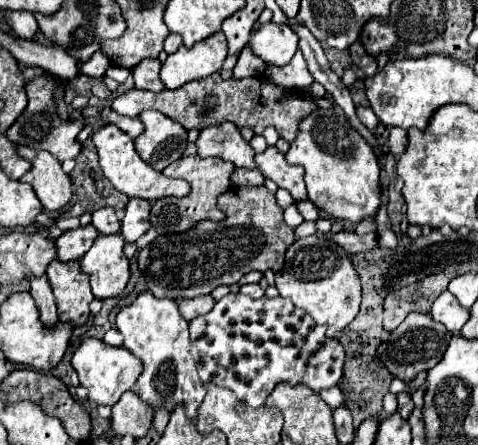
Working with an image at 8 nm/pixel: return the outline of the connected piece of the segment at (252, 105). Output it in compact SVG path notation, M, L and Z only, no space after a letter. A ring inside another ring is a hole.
M218 72L202 80L192 80L178 90L162 90L158 94L150 90L134 88L118 96L112 104L112 110L124 116L138 116L144 110L164 112L168 118L178 120L186 130L192 130L192 128L200 130L222 122L234 122L236 128L248 126L254 130L254 134L262 134L268 126L274 126L280 138L288 142L294 140L294 136L298 134L298 120L302 120L302 116L310 116L314 108L318 106L306 100L306 94L298 88L284 90L274 82L270 82L266 76L262 76L262 80L258 76L250 76L242 80L234 80L234 78L222 80Z

